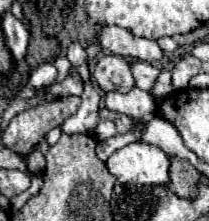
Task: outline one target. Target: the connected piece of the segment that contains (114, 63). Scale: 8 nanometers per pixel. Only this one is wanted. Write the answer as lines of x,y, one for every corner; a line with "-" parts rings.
109,54
109,56
103,56
101,60
97,60
93,78
97,80
97,84
103,92
115,90
115,92
125,94
135,86
129,62
123,56
115,56
115,54

